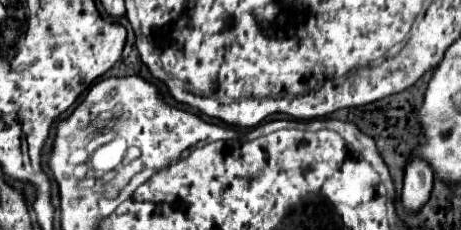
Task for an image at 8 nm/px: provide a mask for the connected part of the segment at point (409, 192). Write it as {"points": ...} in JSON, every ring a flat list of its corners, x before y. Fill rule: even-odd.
{"points":[[409,161,405,167,405,185,401,193,403,207,409,211,417,211,429,199,433,187,433,171,425,161]]}

